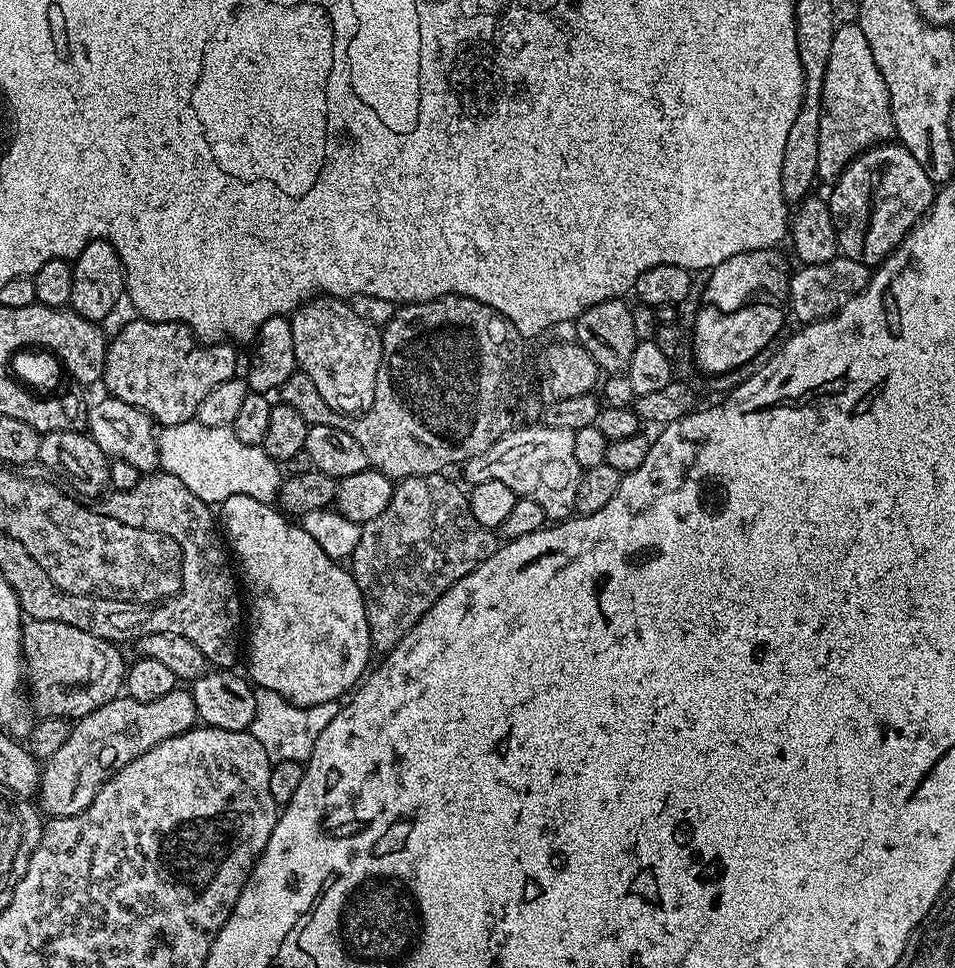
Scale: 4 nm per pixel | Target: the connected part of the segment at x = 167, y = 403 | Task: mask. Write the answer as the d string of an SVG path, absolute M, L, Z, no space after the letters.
M135 319L109 339L102 381L103 387L108 387L107 395L141 408L160 426L196 420L202 398L214 386L237 375L235 347L228 342L212 342L205 347L184 324Z

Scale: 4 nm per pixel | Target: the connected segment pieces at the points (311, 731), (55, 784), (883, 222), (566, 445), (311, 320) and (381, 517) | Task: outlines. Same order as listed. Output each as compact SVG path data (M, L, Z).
M263 690L256 692L256 713L251 726L251 733L258 742L262 742L262 750L266 750L268 759L275 762L307 762L312 756L314 742L318 742L318 734L330 726L330 718L338 714L341 705L337 701L318 702L318 706L298 706L291 704L273 692Z
M177 686L170 694L158 698L158 702L117 698L98 706L98 710L79 717L71 725L66 742L62 742L53 756L47 757L38 789L39 807L52 818L86 810L90 806L88 796L96 796L111 773L146 754L158 742L189 732L197 720L194 698L184 686Z
M885 142L874 148L867 148L861 156L856 156L844 167L843 174L831 185L832 193L826 196L826 212L832 217L836 228L836 247L839 255L848 260L878 266L891 252L899 248L908 237L908 232L928 215L932 201L936 199L937 185L918 166L914 154L899 142Z
M543 426L520 427L513 427L512 431L507 432L502 438L498 438L498 442L494 442L494 446L490 446L482 454L464 461L462 471L464 471L465 478L468 479L467 483L469 485L481 484L487 480L506 482L506 486L510 486L510 490L514 490L516 497L525 496L538 502L538 506L542 506L542 510L546 510L549 521L559 522L569 519L576 512L578 486L582 475L578 457L574 454L574 432Z
M321 294L313 299L305 300L295 312L291 313L290 321L293 328L297 369L310 374L310 382L318 386L318 394L322 394L326 406L334 406L334 410L338 410L339 413L357 417L366 410L370 410L376 397L376 379L384 342L381 329L375 328L370 321L363 320L348 304L351 303Z
M445 473L414 475L399 481L392 489L389 506L386 506L382 513L378 514L376 518L372 518L360 529L358 546L352 551L350 557L350 571L358 582L358 590L362 590L362 598L366 606L366 618L372 631L372 646L377 653L387 654L390 650L394 650L394 646L398 646L398 642L402 642L402 638L406 638L408 631L427 614L430 606L434 606L434 602L438 602L438 598L442 598L442 594L446 594L446 590L450 590L450 586L454 586L462 578L466 578L466 574L473 572L479 564L486 562L486 558L490 558L498 547L497 533L478 522L478 518L475 518L473 511L470 510L467 493L447 476Z

